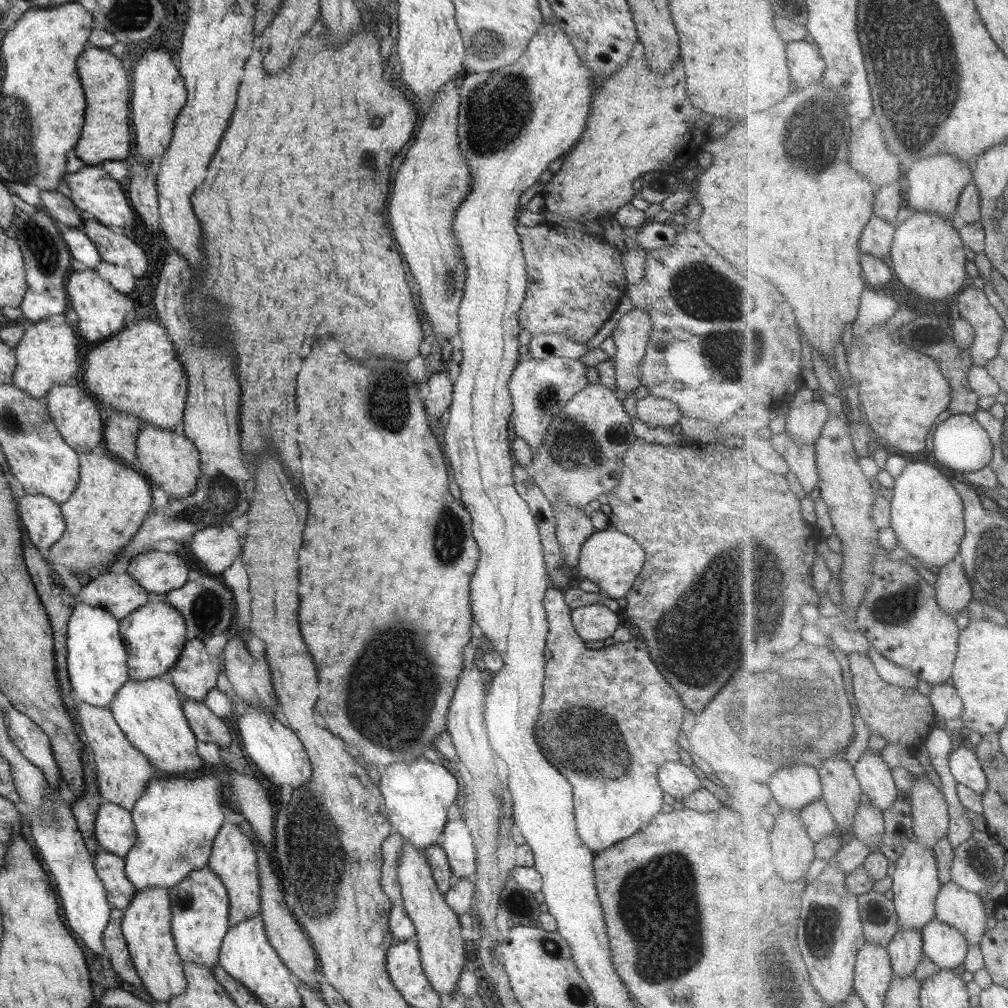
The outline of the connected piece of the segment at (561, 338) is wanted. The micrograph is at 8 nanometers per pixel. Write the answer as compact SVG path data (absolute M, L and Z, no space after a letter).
M558 332L533 336L527 346L532 359L542 359L554 355L576 360L589 352L587 344L573 342L565 334Z

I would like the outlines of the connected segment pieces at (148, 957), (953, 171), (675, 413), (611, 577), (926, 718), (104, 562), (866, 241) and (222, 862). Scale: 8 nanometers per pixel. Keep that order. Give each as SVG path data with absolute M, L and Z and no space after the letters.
M164 887L146 888L138 891L130 904L123 909L121 931L126 939L132 963L136 968L142 986L157 1002L168 1002L172 997L186 992L186 977L183 961L178 955L170 928L172 922L172 901Z
M942 153L927 159L918 159L905 176L911 186L907 200L907 206L911 211L932 212L954 220L958 219L962 195L972 180L975 180L975 164L966 163L952 153Z
M649 394L636 402L634 418L652 427L672 427L682 418L682 409L675 402L657 394Z
M604 529L595 530L582 544L576 568L580 576L597 584L603 594L620 601L632 590L644 562L644 548L634 538L617 530Z
M849 653L848 657L854 676L855 696L860 714L870 732L884 736L887 744L899 743L911 751L920 751L923 745L926 746L932 731L939 725L939 716L931 696L922 694L918 688L900 688L886 682L868 653Z
M98 451L79 454L80 476L78 485L72 496L60 505L60 511L66 521L66 530L50 548L50 554L46 558L50 564L55 562L68 567L70 574L86 571L88 575L98 575L104 571L110 571L110 567L116 562L116 555L132 542L134 533L138 532L142 521L153 510L151 483L147 476L139 471L138 467L128 466L126 462L116 461L114 458L104 455L98 456Z
M875 216L864 232L861 243L862 254L872 253L890 260L898 230L896 224Z
M223 824L218 836L212 844L208 867L220 876L222 883L228 891L228 903L230 903L230 927L254 917L260 911L260 881L258 881L258 855L256 847L252 845L250 835L246 835L239 824Z

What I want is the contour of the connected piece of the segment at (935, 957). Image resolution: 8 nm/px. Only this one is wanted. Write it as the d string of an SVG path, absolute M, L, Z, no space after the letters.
M938 919L924 927L925 954L940 966L958 968L965 964L971 946L968 937L960 929Z

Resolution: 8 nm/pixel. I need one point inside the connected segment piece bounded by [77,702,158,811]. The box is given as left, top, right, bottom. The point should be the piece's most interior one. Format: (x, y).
(123, 772)

